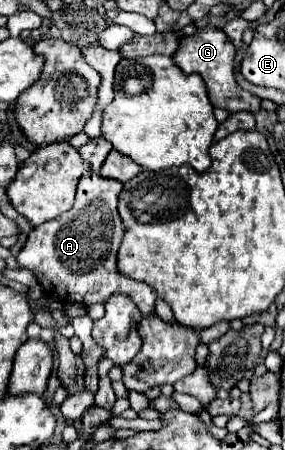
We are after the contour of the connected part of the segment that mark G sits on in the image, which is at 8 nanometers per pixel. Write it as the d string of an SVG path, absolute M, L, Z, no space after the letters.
M199 27L195 35L183 37L173 61L175 65L179 65L181 71L185 73L199 73L207 85L209 91L209 99L215 107L227 109L229 113L237 113L237 111L249 111L249 113L257 113L261 107L261 99L251 95L249 91L243 91L235 77L233 77L233 57L235 57L235 45L231 43L231 39L225 35L223 29L217 27Z

